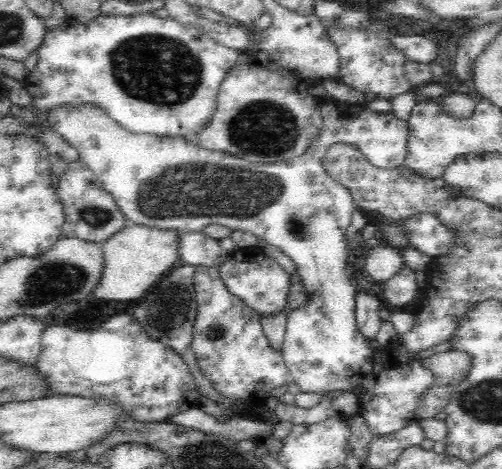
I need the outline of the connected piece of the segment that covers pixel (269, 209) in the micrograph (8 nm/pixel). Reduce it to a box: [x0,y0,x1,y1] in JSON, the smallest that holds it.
[45,97,408,395]

